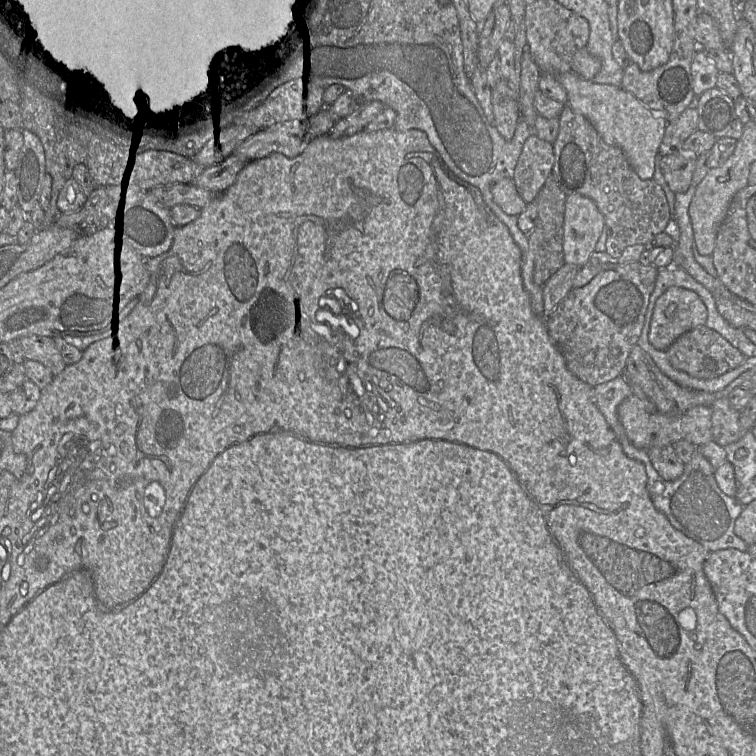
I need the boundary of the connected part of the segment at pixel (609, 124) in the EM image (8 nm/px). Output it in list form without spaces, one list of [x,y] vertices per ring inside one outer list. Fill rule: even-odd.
[[[572,71],[554,76],[567,92],[566,104],[588,119],[605,143],[620,148],[641,179],[653,179],[655,158],[668,121],[622,87],[585,80]]]

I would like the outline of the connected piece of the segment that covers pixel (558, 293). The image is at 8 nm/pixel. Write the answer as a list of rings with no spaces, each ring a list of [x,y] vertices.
[[[566,263],[542,286],[545,317],[549,315],[574,288],[573,281],[579,270],[579,266]]]

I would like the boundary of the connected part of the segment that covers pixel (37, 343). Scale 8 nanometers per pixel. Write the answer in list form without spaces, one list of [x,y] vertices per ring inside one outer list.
[[[28,335],[19,338],[25,358],[39,361],[48,367],[55,376],[64,370],[64,362],[60,351],[56,347],[54,338],[41,335]]]

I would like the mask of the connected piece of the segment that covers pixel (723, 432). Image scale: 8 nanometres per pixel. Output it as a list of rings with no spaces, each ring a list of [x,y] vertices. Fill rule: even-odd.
[[[727,397],[716,400],[711,409],[713,441],[723,448],[738,441],[748,431],[741,427],[740,411],[731,406]]]

